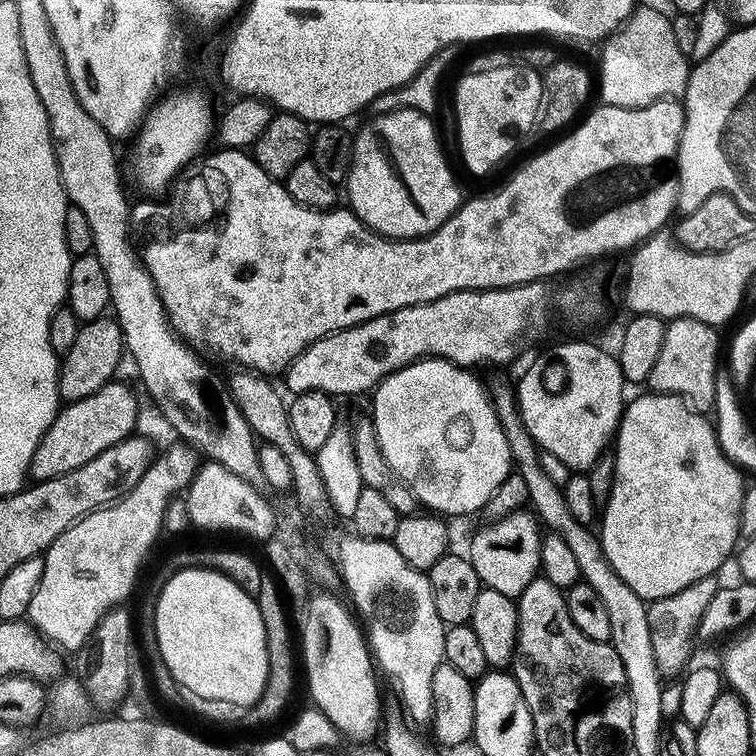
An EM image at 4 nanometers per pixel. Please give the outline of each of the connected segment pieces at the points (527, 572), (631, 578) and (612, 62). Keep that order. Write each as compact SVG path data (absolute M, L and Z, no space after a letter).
M528 510L508 512L505 516L487 522L489 524L482 525L472 536L470 559L474 570L483 587L518 598L540 572L540 555L544 545L542 525Z
M670 392L645 393L627 401L616 430L612 490L598 520L598 539L618 578L649 602L686 590L699 579L720 572L724 559L733 555L742 536L740 511L746 481L740 477L741 469L720 449L717 429L703 411Z
M640 6L607 37L604 53L600 56L600 80L598 76L598 92L600 88L604 104L645 108L656 100L671 97L675 93L672 91L676 87L677 91L687 81L690 64L680 53L676 32L668 19L663 12Z

